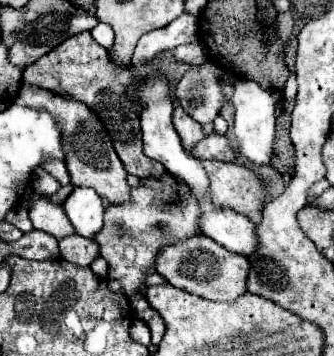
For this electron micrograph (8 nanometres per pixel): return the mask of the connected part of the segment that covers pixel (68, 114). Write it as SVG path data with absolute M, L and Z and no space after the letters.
M26 83L20 87L16 95L16 103L34 109L50 109L58 117L64 135L62 149L66 155L66 167L70 171L70 181L74 187L92 187L102 199L106 199L112 205L124 205L130 201L130 185L126 181L128 173L112 147L110 135L106 133L102 123L94 117L94 113L86 109L86 105L70 101L66 97L58 97L46 89L32 87Z

